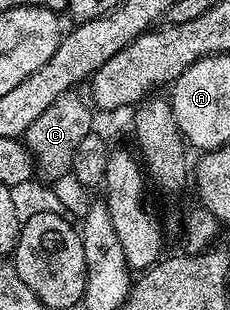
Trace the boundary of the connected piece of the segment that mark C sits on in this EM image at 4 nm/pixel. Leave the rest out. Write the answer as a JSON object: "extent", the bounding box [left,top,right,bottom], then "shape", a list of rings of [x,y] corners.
{"extent":[24,91,94,182],"shape":[[[80,91],[64,92],[31,126],[27,126],[24,134],[25,144],[29,147],[29,153],[33,155],[35,172],[42,181],[56,182],[59,178],[72,173],[72,158],[75,157],[75,150],[79,147],[85,135],[94,131],[93,115],[94,109],[90,101],[80,96]]]}

